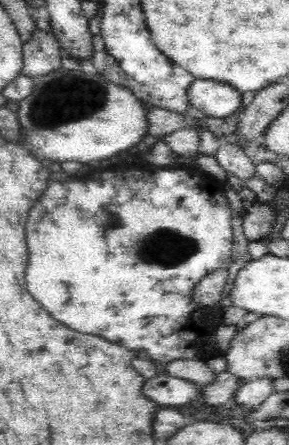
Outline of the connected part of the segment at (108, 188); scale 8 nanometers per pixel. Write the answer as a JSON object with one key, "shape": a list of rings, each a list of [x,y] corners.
{"shape":[[[122,161],[116,165],[124,165],[124,167],[116,171],[108,171],[108,169],[100,171],[98,179],[90,179],[90,181],[50,181],[46,191],[42,193],[36,204],[32,205],[30,217],[28,217],[28,229],[26,229],[26,243],[30,251],[28,269],[26,269],[26,287],[32,293],[32,297],[38,303],[42,303],[44,309],[60,323],[80,333],[100,335],[118,345],[122,343],[128,349],[146,351],[147,359],[154,363],[168,365],[177,360],[206,359],[216,351],[214,331],[218,325],[212,325],[210,321],[206,321],[206,315],[200,313],[200,309],[190,303],[190,293],[194,292],[196,285],[204,277],[227,267],[233,248],[232,208],[222,191],[212,190],[210,181],[206,177],[192,174],[190,169],[178,165],[156,166],[152,171],[144,173],[139,168],[134,169],[132,163]]]}

